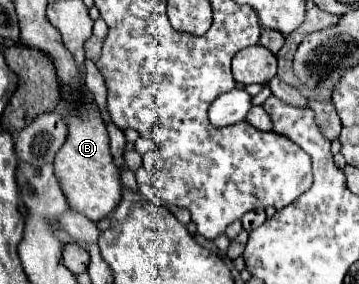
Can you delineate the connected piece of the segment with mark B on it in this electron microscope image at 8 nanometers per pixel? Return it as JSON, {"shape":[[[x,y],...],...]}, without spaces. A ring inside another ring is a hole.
{"shape":[[[84,104],[84,108],[76,108],[68,116],[68,138],[54,158],[54,174],[68,200],[68,206],[74,212],[84,214],[88,220],[98,222],[118,206],[122,198],[122,186],[118,168],[114,166],[108,150],[106,126],[100,118],[96,104],[90,104],[90,108],[92,112],[88,112],[88,104]]]}

